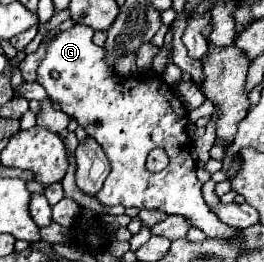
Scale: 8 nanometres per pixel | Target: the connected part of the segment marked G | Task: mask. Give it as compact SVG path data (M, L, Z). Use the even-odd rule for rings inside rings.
M75 24L73 28L59 32L49 44L47 44L47 54L41 60L37 68L37 82L47 90L47 96L51 102L59 104L59 108L77 120L77 124L87 132L87 136L95 138L97 144L105 150L109 162L111 162L111 172L97 194L97 198L107 204L107 206L125 206L125 208L147 208L147 210L161 210L165 214L175 214L183 216L185 220L191 222L191 226L199 228L207 238L215 240L239 240L243 234L237 228L231 228L217 220L217 216L211 212L207 202L201 196L201 182L195 176L195 162L189 156L189 146L191 140L185 132L187 126L187 112L177 98L175 90L159 76L147 74L143 78L121 78L109 68L105 62L105 50L101 46L93 44L93 30L81 24ZM57 70L59 78L51 78L49 72ZM149 148L163 148L169 156L169 164L161 172L149 172L145 168L145 158L149 154Z

